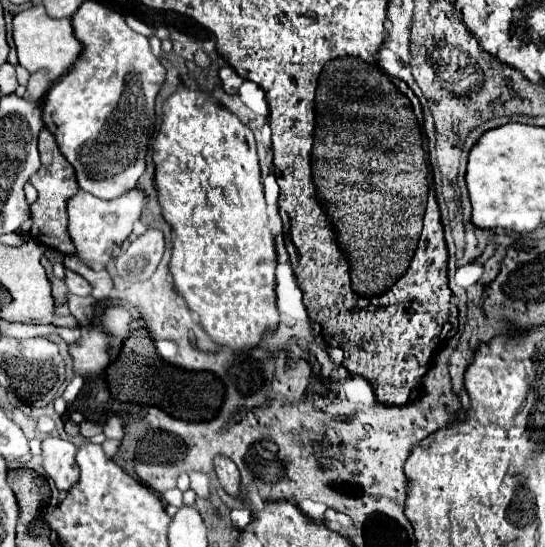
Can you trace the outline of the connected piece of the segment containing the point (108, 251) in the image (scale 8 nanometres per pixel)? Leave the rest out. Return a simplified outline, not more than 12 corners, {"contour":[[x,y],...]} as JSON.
{"contour":[[85,191],[67,203],[75,255],[103,269],[119,255],[145,195]]}

